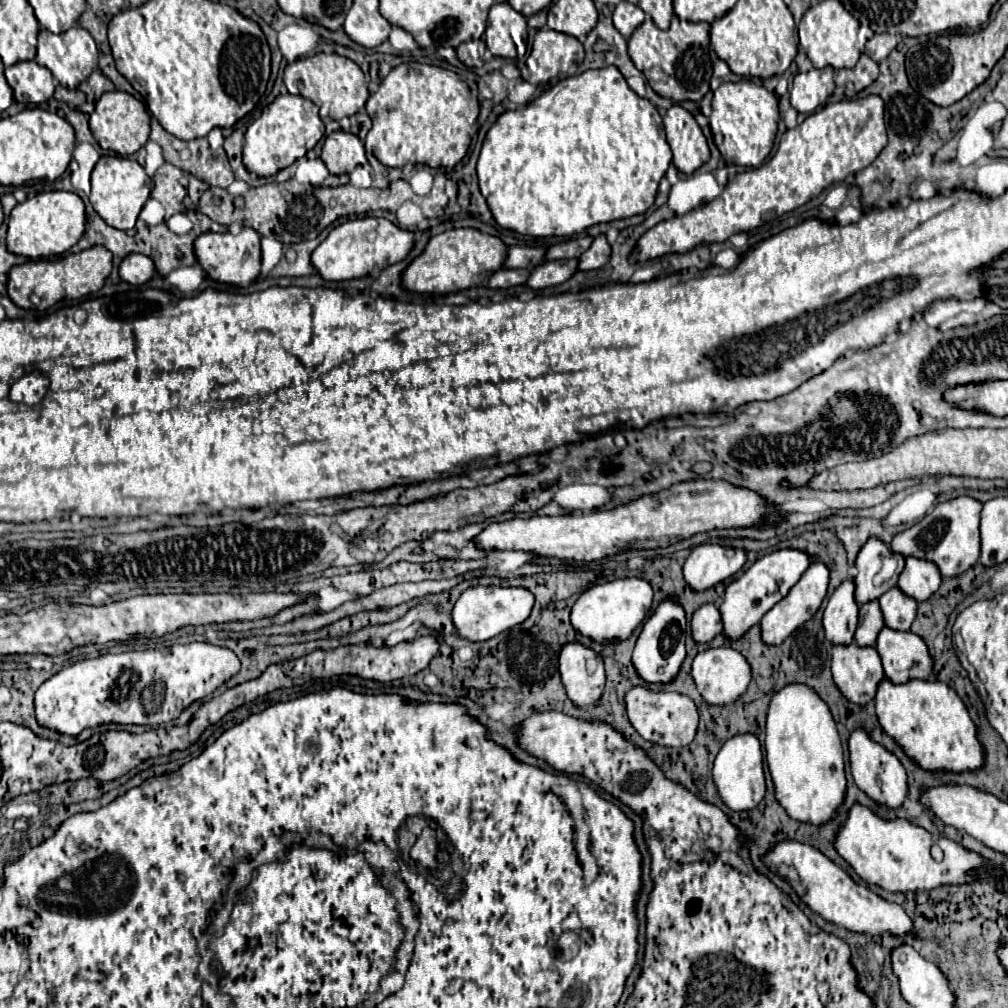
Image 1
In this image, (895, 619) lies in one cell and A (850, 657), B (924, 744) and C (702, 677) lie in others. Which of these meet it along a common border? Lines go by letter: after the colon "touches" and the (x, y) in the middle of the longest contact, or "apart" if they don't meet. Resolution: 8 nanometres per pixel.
A: apart
B: apart
C: apart

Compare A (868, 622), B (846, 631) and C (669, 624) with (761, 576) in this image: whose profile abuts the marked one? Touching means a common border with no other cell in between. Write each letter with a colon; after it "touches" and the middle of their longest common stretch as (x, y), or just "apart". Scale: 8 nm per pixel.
A: apart
B: apart
C: apart

